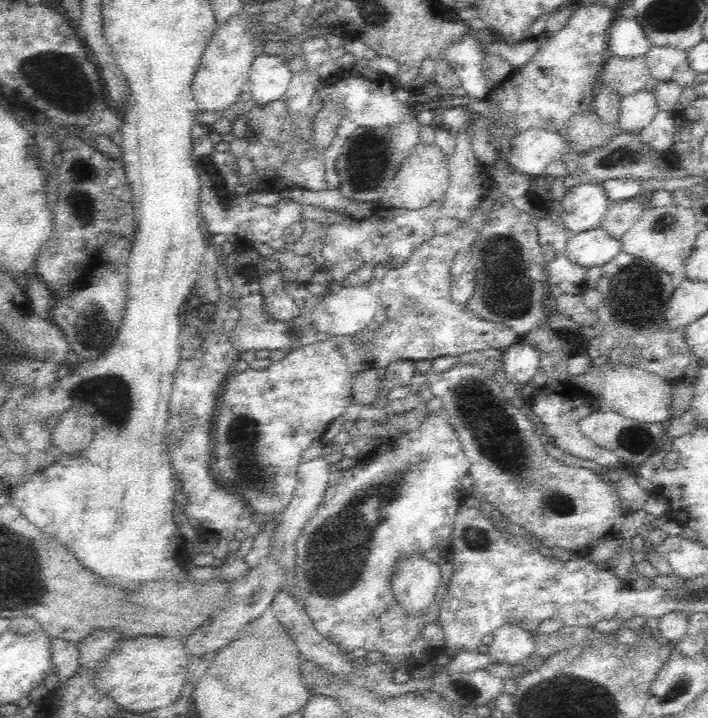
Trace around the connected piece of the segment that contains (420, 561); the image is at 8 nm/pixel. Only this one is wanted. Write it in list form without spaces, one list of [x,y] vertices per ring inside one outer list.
[[[412,554],[398,562],[392,578],[392,594],[408,614],[424,612],[432,602],[436,588],[440,586],[438,564]]]

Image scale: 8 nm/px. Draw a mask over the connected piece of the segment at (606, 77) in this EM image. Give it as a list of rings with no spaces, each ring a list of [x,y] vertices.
[[[612,56],[600,72],[602,84],[612,86],[622,96],[644,90],[650,78],[652,76],[648,72],[648,64],[644,56],[634,56],[634,58]]]

